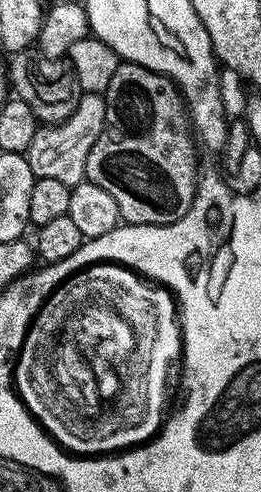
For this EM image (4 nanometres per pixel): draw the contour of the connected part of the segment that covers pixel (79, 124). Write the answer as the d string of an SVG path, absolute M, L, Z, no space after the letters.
M87 91L82 96L79 102L74 102L75 110L64 121L59 121L56 125L43 123L38 126L33 141L25 152L29 167L36 178L59 179L70 187L85 180L89 151L93 151L93 143L97 143L103 124L107 121L107 102L97 93Z

